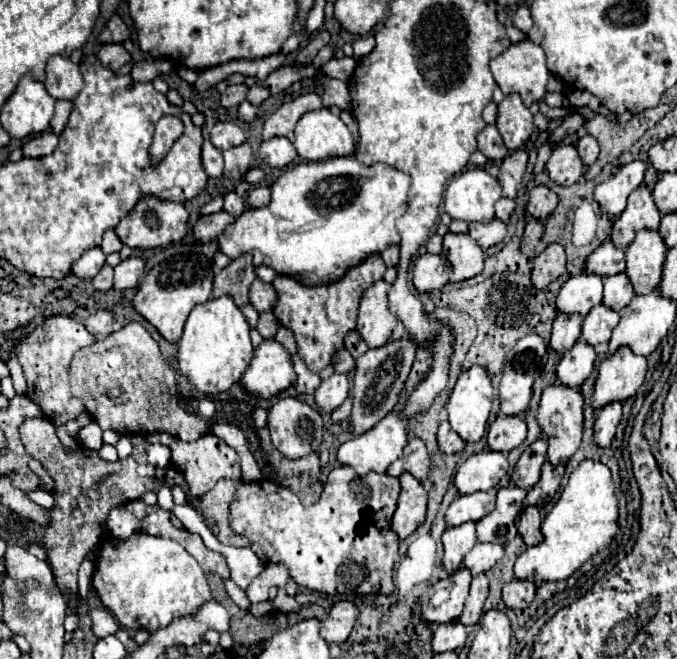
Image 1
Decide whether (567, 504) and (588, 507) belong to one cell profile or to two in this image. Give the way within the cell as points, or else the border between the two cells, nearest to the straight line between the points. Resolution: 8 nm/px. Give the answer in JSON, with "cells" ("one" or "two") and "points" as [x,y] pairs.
{"cells":"one","points":[[579,500]]}

